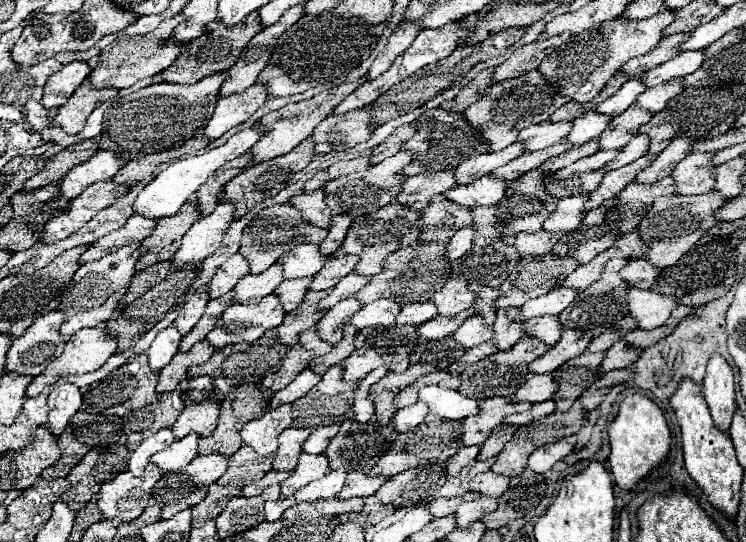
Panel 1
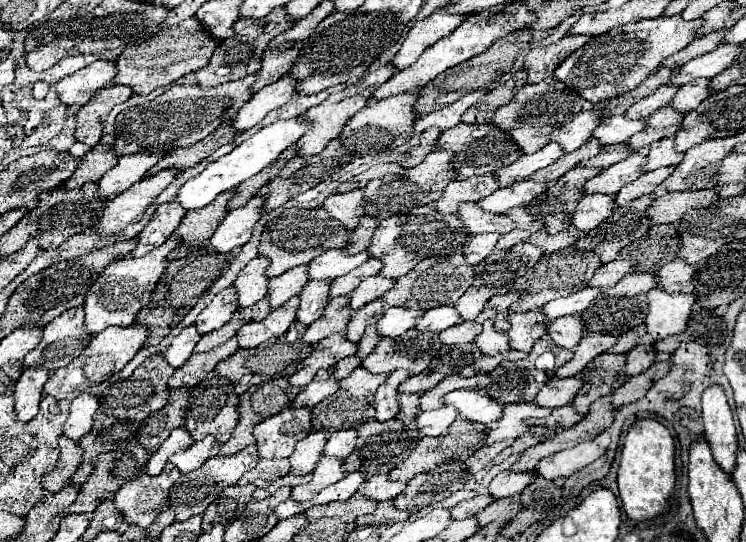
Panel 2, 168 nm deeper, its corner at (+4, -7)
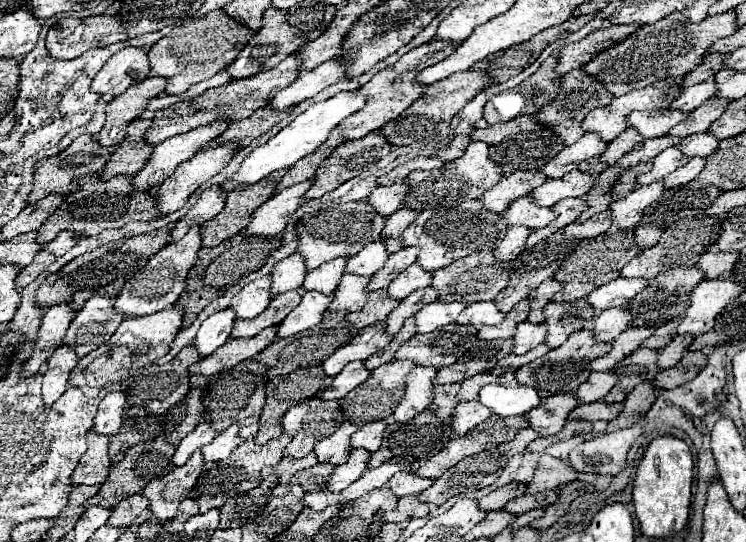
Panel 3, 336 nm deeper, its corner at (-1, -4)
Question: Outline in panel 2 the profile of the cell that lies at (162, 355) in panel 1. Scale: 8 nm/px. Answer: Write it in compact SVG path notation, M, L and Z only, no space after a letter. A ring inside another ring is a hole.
M188 326L188 328L184 328L184 330L172 340L172 344L170 344L166 350L162 350L160 354L164 356L164 360L166 360L170 366L178 368L178 366L182 366L182 364L190 358L192 348L194 348L194 344L196 344L198 340L200 340L200 334L196 332L196 328Z

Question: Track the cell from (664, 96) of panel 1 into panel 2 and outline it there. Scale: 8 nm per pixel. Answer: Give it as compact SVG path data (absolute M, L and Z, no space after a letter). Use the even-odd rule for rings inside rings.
M694 78L688 84L680 86L676 96L670 100L668 106L674 108L676 112L688 112L688 110L696 108L706 98L706 94L710 94L708 82L710 80L706 80L706 78Z

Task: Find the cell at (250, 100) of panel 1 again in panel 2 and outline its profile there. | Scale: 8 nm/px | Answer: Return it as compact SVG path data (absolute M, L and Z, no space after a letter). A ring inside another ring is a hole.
M284 76L276 84L270 84L268 88L262 88L260 92L256 92L248 102L244 102L244 108L240 108L240 112L232 120L232 126L236 128L236 132L240 134L256 126L270 110L286 104L290 96L296 94L294 84L296 80L292 76Z

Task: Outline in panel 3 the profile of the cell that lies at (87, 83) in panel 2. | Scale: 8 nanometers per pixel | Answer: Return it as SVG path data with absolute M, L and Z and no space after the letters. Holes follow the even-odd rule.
M127 47L115 53L95 75L91 89L99 95L121 95L131 85L151 77L149 57L143 47Z

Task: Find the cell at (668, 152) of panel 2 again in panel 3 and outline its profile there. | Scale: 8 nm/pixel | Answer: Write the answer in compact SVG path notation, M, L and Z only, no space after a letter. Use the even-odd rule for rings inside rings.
M695 133L695 135L685 137L679 143L679 149L687 157L695 157L695 155L707 157L709 153L713 153L713 149L717 149L717 145L719 145L719 139L713 137L711 133Z

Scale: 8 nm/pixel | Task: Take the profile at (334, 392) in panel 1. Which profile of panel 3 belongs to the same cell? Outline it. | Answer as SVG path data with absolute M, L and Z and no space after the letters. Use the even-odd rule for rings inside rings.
M393 361L393 363L381 365L379 369L371 371L369 381L365 381L357 389L353 389L347 397L341 399L345 419L351 421L351 423L357 423L357 425L365 425L365 423L371 423L375 419L387 419L387 417L391 417L397 401L401 401L401 397L405 395L405 377L415 367L417 367L415 361Z

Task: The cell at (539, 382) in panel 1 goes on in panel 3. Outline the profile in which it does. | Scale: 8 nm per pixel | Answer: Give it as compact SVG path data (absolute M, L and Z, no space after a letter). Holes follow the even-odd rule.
M605 371L605 373L593 373L587 383L583 383L577 391L577 397L581 403L593 403L601 401L617 383L617 373Z

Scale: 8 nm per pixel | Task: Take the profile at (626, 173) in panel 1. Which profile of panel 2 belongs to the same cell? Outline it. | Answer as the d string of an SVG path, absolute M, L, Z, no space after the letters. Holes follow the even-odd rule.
M658 168L658 170L652 170L652 172L646 172L642 174L638 180L634 182L628 182L624 188L620 188L620 192L616 194L616 206L624 206L626 202L634 200L634 198L640 198L644 194L652 194L656 190L656 186L672 174L672 168Z

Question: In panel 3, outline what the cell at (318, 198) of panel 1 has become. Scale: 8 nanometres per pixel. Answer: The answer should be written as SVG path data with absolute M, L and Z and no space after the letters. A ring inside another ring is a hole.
M397 183L397 185L391 185L391 187L377 187L367 201L381 215L389 215L389 213L395 213L397 209L403 207L407 191L409 191L407 183Z

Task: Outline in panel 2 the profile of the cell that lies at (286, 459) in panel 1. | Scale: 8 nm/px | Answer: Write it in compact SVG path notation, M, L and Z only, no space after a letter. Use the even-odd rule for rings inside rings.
M310 432L304 440L300 440L300 444L296 444L296 452L292 452L290 456L290 474L312 472L316 462L320 460L324 442L326 442L324 432Z

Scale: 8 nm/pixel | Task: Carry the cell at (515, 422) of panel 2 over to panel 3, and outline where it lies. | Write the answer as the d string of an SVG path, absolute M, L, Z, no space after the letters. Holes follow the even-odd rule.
M561 393L547 397L539 407L531 409L525 417L529 421L529 427L533 427L541 435L553 435L559 433L567 421L567 415L579 405L577 397L573 393Z

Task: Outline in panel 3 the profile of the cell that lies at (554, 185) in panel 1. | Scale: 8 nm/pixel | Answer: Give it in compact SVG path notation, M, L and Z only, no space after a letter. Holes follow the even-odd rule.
M669 147L665 149L663 153L659 153L653 161L653 171L651 173L645 173L645 175L639 175L639 183L645 185L645 183L653 183L653 181L661 181L665 175L673 173L675 169L679 169L681 165L685 165L689 159L677 149L677 147Z

